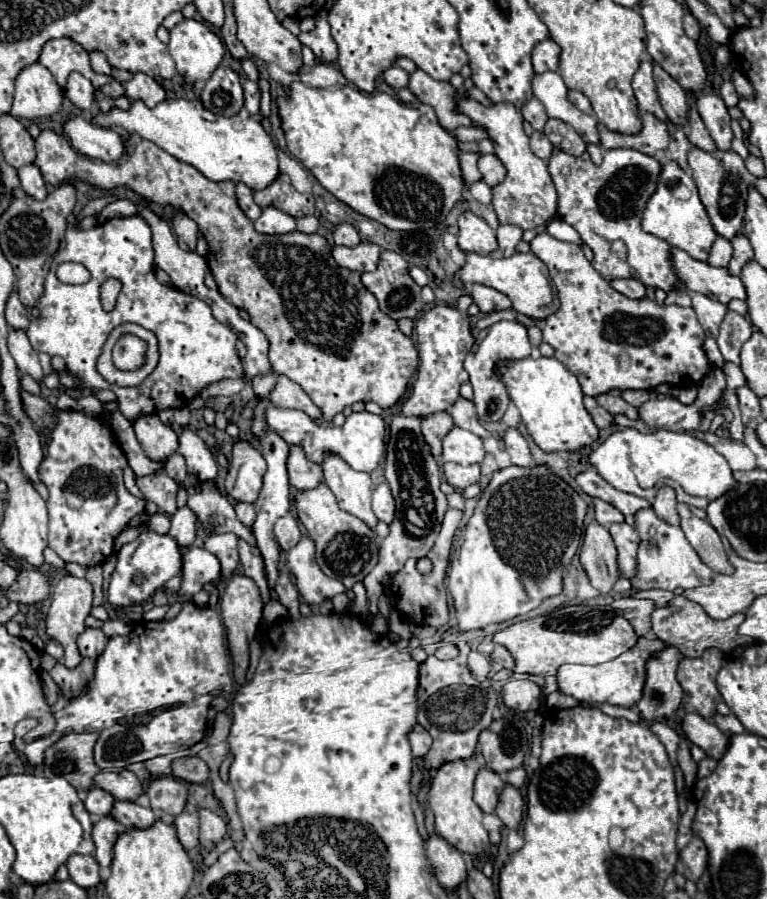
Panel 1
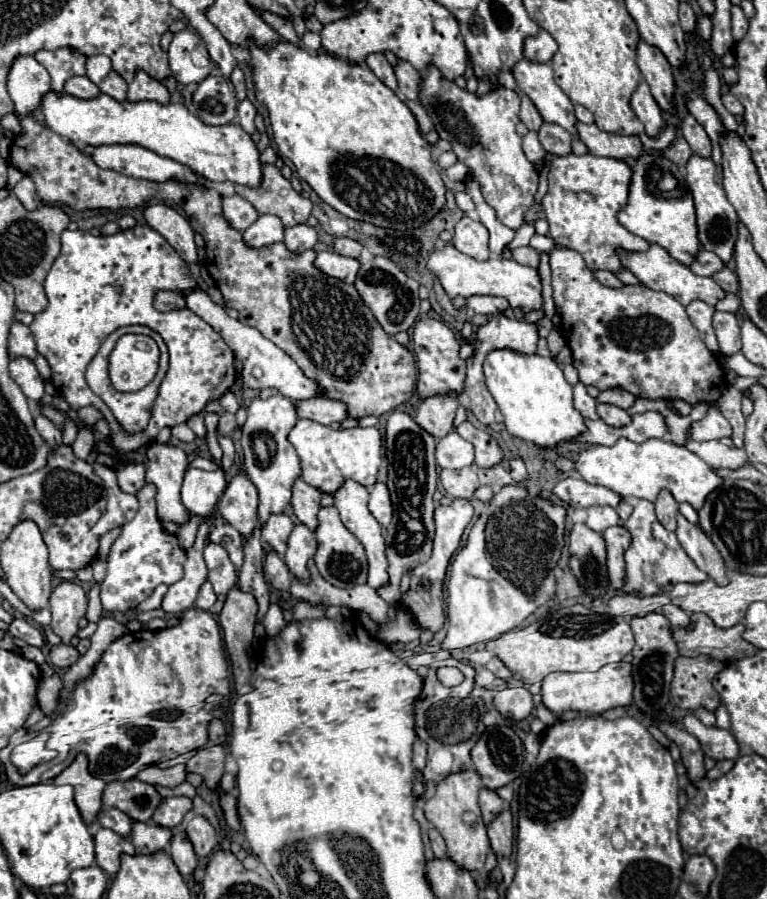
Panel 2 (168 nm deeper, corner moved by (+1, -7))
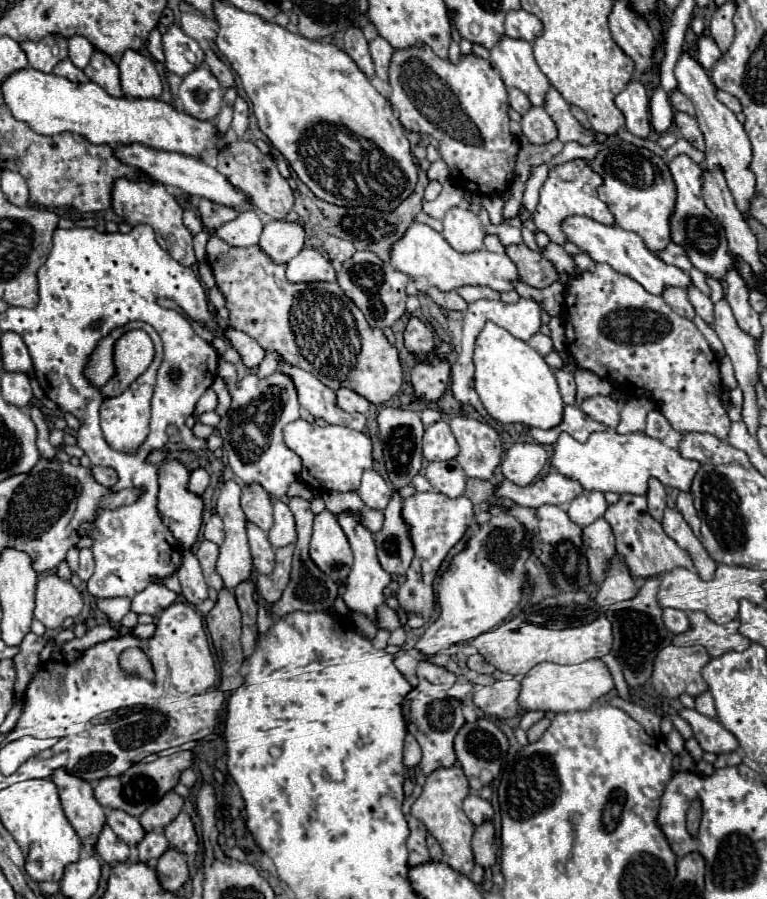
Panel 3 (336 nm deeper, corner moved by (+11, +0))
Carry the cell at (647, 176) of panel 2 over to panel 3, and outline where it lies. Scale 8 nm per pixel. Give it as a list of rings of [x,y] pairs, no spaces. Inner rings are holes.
[[[615,144],[601,150],[589,162],[591,168],[603,176],[603,186],[597,192],[613,212],[615,224],[623,230],[637,232],[651,252],[665,250],[665,246],[671,242],[671,224],[667,218],[671,218],[671,210],[675,210],[675,182],[671,182],[667,166],[659,166],[659,160],[661,156],[649,152],[647,148]]]

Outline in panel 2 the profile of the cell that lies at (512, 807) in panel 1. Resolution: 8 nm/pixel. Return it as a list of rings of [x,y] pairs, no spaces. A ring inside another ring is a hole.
[[[511,811],[499,813],[499,817],[487,827],[491,849],[497,855],[497,859],[511,855],[513,851],[513,817]]]

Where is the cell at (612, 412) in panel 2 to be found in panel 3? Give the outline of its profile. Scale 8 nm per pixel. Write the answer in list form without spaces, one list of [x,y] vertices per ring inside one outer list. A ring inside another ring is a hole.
[[[609,396],[585,398],[579,408],[587,416],[591,416],[597,422],[603,422],[609,428],[615,428],[619,424],[619,410],[621,410],[621,406],[613,398],[609,398]]]

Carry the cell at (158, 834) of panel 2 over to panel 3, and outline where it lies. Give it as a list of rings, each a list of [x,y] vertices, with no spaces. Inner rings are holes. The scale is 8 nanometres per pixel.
[[[145,832],[143,840],[137,844],[137,850],[139,850],[139,860],[141,862],[147,862],[151,858],[159,858],[165,850],[169,848],[169,842],[165,838],[163,832]]]

